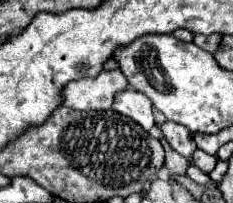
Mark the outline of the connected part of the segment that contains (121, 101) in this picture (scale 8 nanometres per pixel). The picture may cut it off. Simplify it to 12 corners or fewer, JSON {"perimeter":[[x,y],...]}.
{"perimeter":[[135,89],[115,97],[113,109],[145,131],[155,127],[153,103]]}

